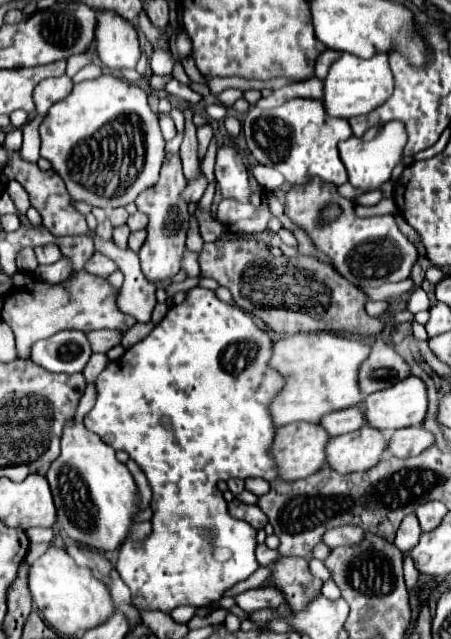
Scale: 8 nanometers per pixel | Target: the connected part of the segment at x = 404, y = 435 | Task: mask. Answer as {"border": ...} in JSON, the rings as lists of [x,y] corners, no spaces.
{"border":[[[422,426],[396,430],[388,442],[388,450],[398,458],[418,456],[434,444],[434,434]]]}

